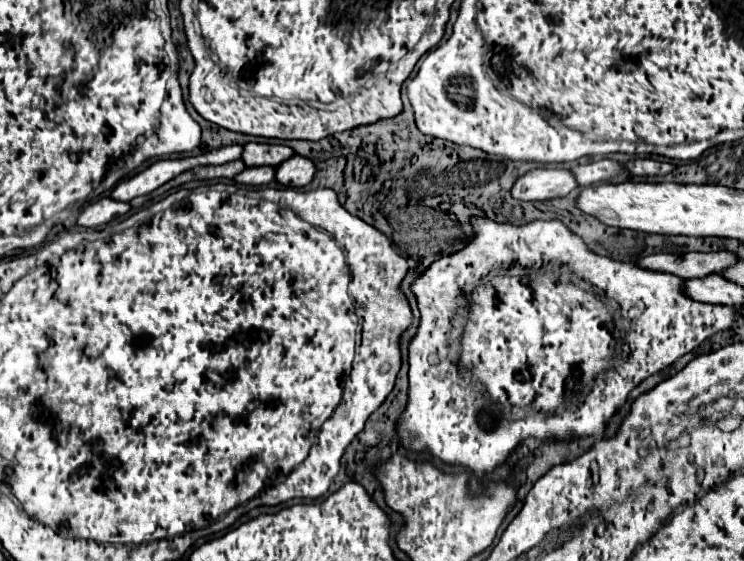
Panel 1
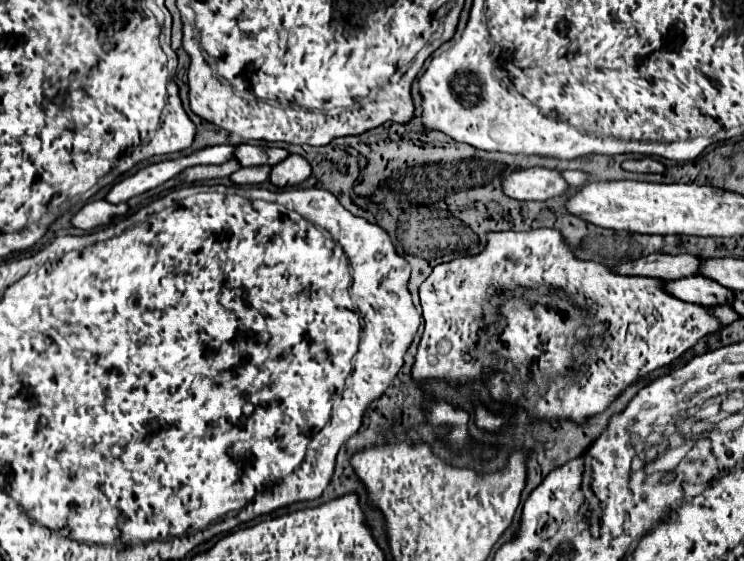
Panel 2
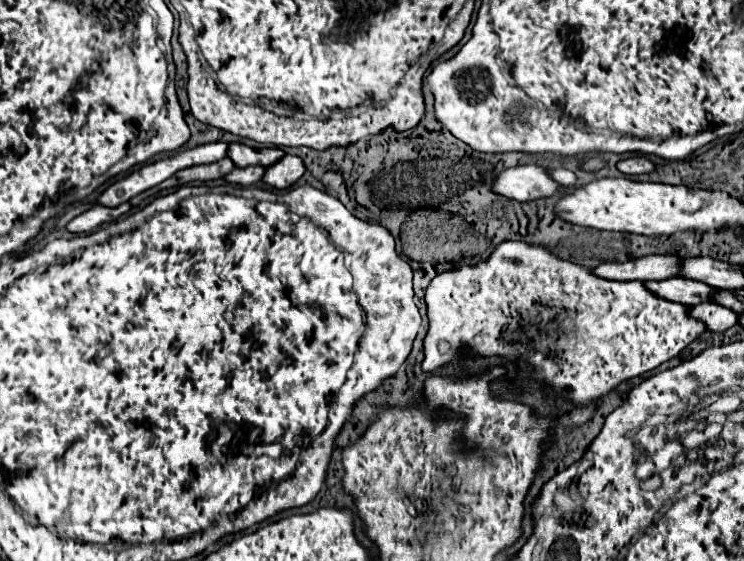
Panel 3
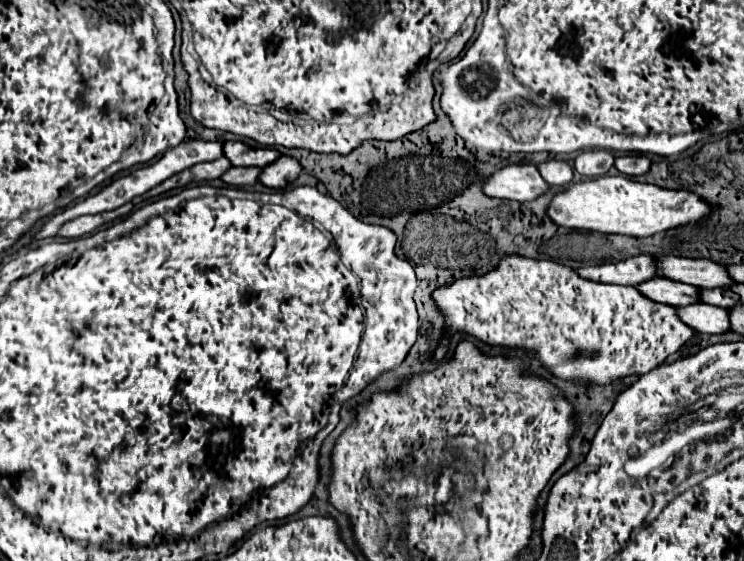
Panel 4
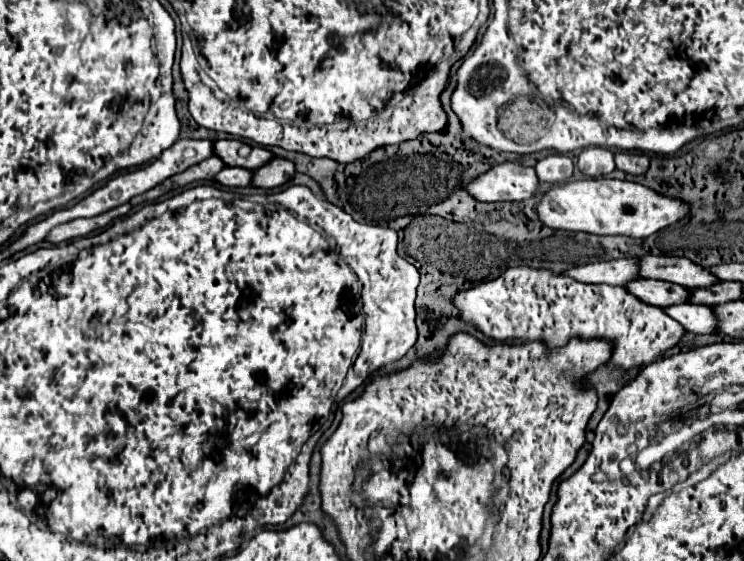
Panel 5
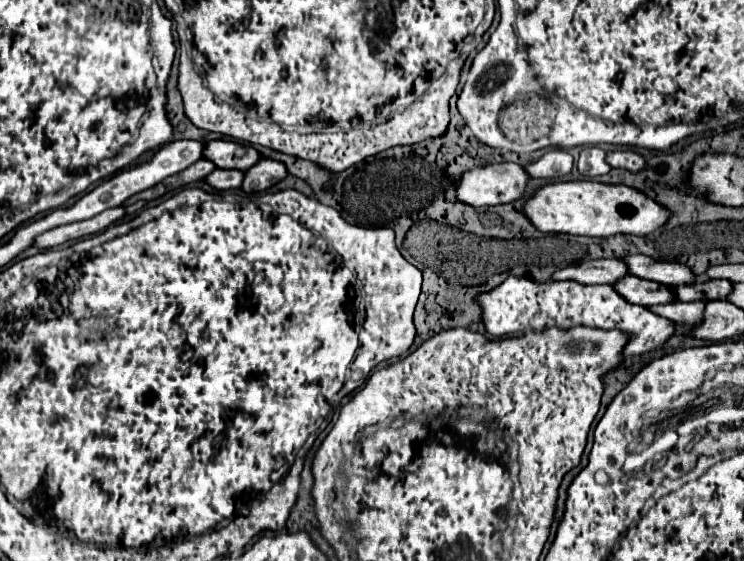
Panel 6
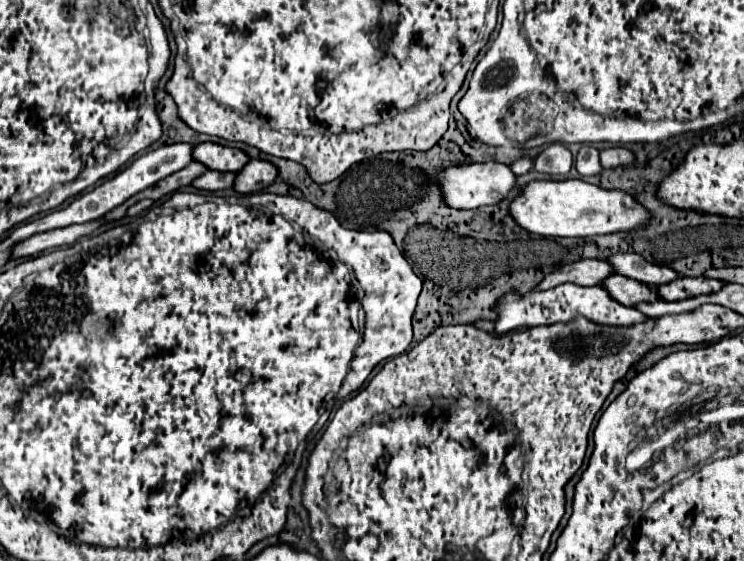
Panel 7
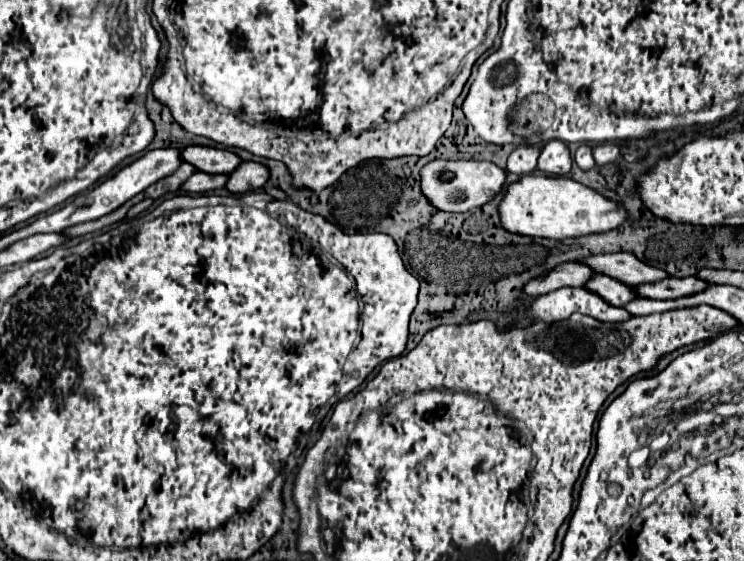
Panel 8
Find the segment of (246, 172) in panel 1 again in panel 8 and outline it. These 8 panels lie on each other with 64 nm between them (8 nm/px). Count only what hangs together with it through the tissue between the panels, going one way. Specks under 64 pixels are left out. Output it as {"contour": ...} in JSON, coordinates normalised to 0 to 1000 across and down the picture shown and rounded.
{"contour":[[[261,307],[261,314],[255,314],[255,321],[250,321],[250,328],[245,328],[245,339],[247,342],[258,342],[258,346],[269,346],[269,342],[301,335],[304,317],[306,317],[304,310],[272,310],[272,307]]]}

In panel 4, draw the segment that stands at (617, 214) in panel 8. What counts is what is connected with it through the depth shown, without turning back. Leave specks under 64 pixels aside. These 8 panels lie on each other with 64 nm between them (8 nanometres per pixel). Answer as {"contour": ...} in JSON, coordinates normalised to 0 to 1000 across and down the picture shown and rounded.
{"contour":[[[806,314],[785,324],[766,328],[761,339],[745,346],[742,360],[734,371],[739,392],[758,406],[772,410],[793,410],[809,417],[841,417],[852,424],[876,421],[882,414],[892,414],[909,403],[919,403],[925,396],[941,392],[952,385],[960,371],[949,364],[930,342],[917,339],[895,339],[879,328],[849,324],[839,314]]]}

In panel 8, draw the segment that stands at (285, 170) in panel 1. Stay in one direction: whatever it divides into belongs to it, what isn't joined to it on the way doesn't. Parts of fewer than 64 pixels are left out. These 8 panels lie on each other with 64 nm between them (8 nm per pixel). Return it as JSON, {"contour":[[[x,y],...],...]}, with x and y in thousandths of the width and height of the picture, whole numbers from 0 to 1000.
{"contour":[[[325,289],[320,299],[306,314],[304,339],[312,346],[328,346],[336,339],[347,339],[360,321],[360,299],[344,289]]]}

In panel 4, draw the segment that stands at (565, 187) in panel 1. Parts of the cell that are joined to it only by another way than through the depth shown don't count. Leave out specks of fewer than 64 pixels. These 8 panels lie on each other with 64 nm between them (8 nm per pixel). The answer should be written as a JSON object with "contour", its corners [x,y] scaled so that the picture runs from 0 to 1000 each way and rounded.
{"contour":[[[683,292],[664,307],[648,332],[648,342],[653,342],[659,353],[694,360],[718,357],[734,339],[737,328],[718,292]]]}

